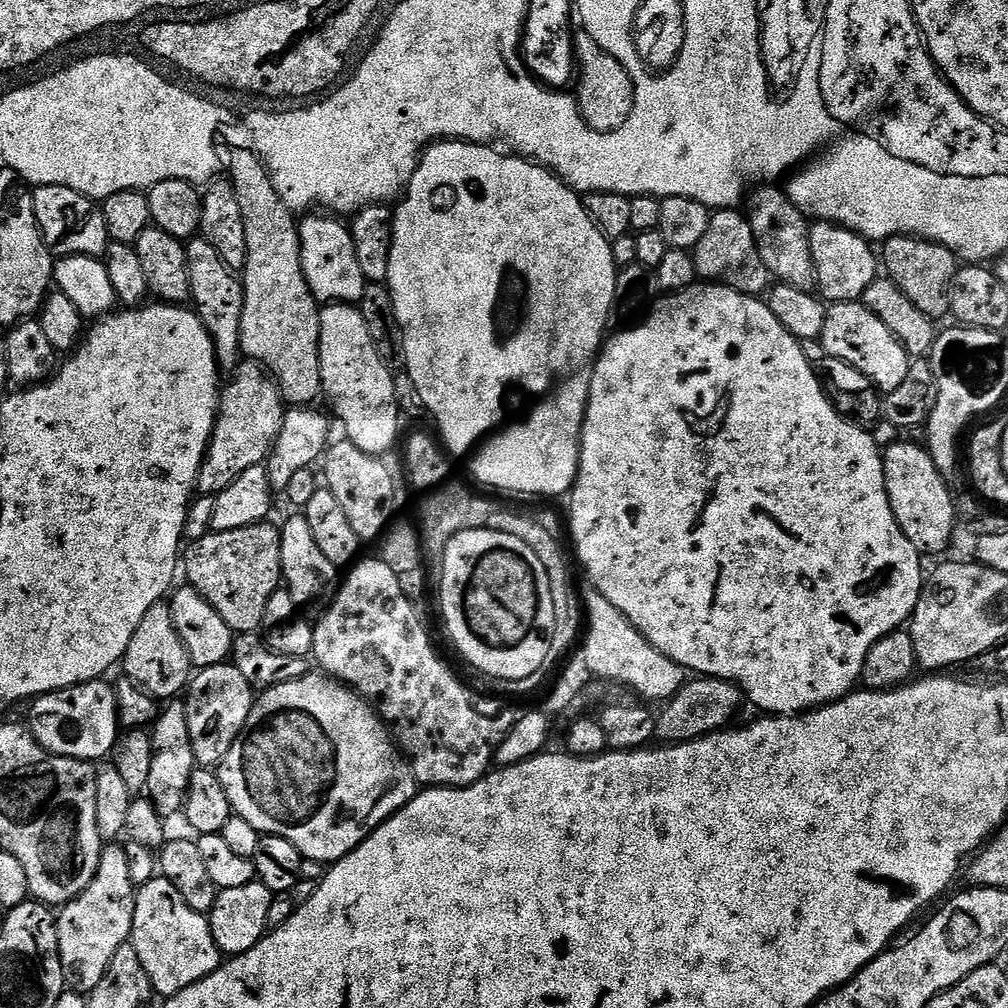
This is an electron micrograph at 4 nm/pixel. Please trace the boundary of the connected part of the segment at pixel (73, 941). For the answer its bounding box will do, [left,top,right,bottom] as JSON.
[56,842,136,994]

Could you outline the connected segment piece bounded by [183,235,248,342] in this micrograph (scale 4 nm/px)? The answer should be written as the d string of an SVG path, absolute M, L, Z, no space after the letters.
M203 235L196 236L183 249L188 260L188 280L190 294L195 303L203 308L216 331L225 341L237 339L243 330L243 319L246 318L248 289L243 283L236 281L237 273L222 258L222 250L214 246L211 240Z

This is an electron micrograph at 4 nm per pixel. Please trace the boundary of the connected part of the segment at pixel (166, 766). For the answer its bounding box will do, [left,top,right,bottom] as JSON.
[147,702,198,818]

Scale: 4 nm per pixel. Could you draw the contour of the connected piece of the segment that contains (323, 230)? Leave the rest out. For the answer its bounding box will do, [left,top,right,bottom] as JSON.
[302,214,370,305]

